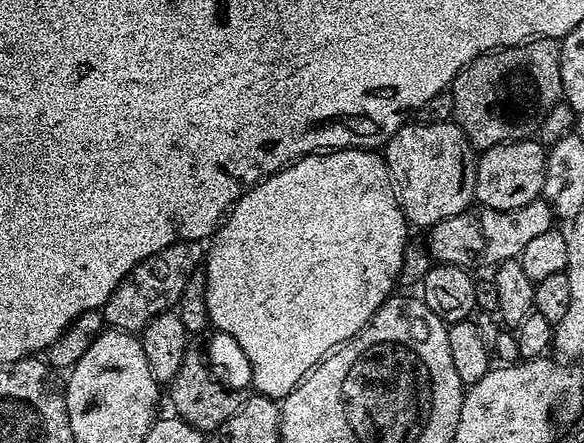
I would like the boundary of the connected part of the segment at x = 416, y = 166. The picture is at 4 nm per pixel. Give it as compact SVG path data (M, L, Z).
M415 121L405 122L403 127L390 137L382 154L388 162L388 171L392 174L392 182L396 188L396 200L404 218L413 228L430 229L436 223L446 221L458 213L469 210L473 206L476 194L476 161L477 152L468 141L467 135L455 122L438 124L422 124Z

